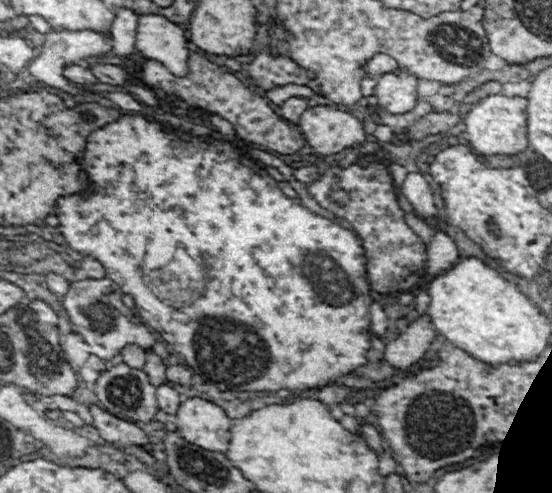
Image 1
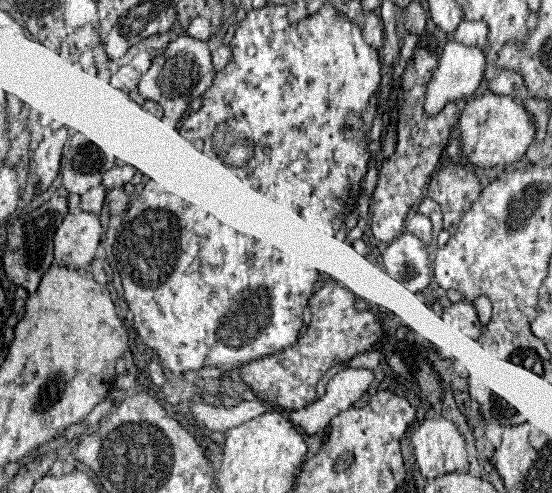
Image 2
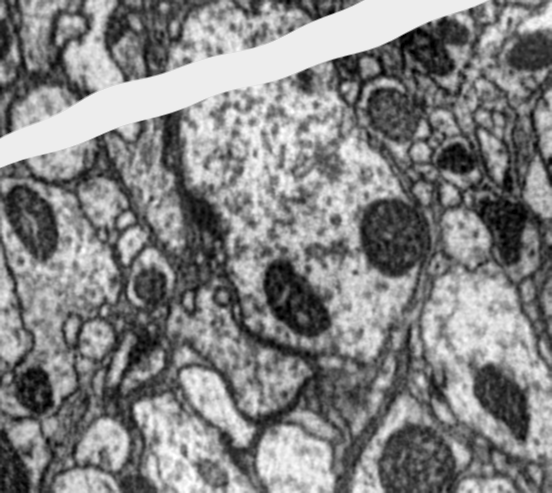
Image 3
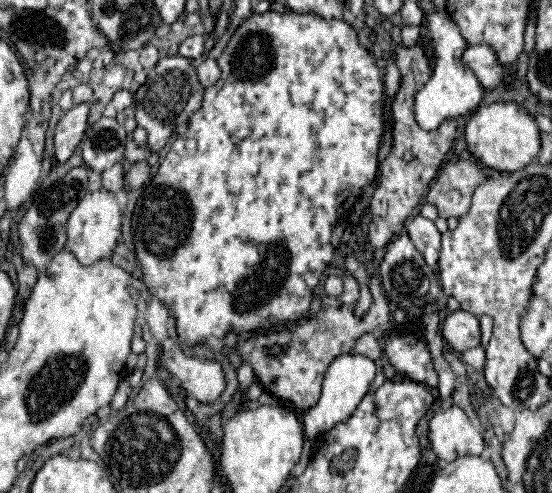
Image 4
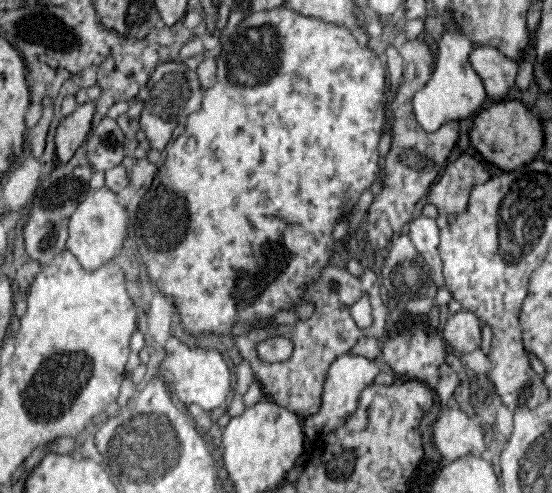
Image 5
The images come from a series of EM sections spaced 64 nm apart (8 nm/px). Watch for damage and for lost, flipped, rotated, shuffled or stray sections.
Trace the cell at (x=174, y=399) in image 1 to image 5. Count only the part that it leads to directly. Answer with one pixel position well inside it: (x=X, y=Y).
(x=116, y=179)

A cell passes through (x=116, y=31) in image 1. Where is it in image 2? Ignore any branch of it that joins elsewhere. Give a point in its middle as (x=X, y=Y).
(x=473, y=33)

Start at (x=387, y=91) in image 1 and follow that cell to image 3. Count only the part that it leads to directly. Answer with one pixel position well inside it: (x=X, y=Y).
(x=95, y=340)

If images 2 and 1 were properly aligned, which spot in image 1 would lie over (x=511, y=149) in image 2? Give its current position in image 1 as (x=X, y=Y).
(x=246, y=3)

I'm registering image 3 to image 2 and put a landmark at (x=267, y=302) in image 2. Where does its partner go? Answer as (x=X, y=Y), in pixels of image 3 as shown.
(x=274, y=288)

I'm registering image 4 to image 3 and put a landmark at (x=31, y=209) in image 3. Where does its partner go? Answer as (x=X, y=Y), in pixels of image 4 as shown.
(x=522, y=204)

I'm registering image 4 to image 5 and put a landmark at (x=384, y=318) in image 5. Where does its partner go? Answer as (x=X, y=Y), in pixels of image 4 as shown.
(x=384, y=318)

